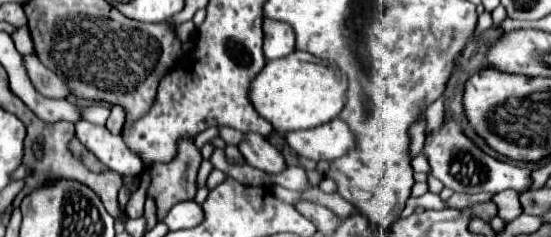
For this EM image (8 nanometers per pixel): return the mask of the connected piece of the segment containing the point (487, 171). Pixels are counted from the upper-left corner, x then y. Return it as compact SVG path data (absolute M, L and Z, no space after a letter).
M444 123L436 133L432 133L426 139L424 155L428 157L430 173L436 179L440 179L444 187L456 193L500 193L506 189L514 189L516 193L526 193L532 187L530 169L488 157L468 137L462 135L456 123Z

